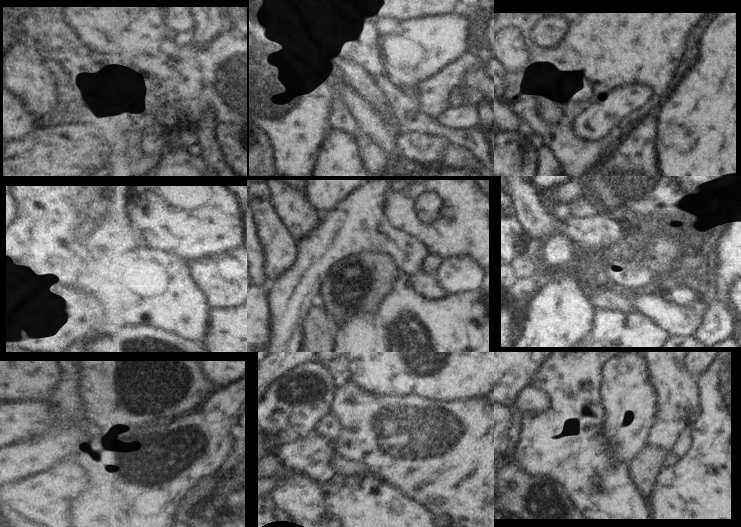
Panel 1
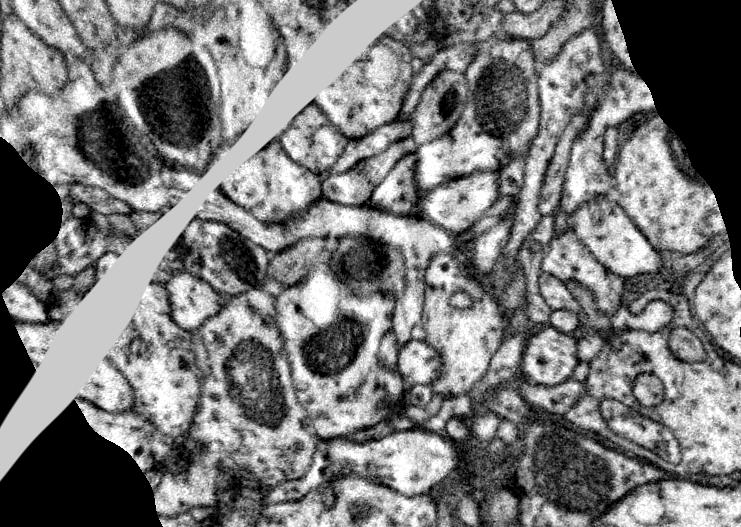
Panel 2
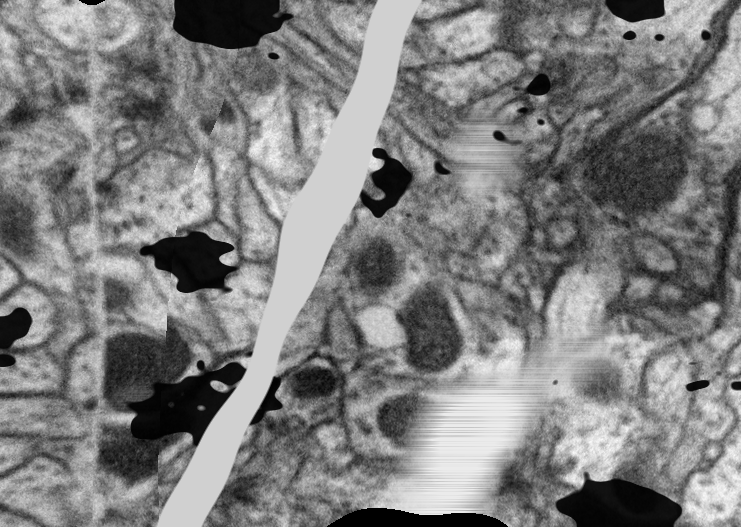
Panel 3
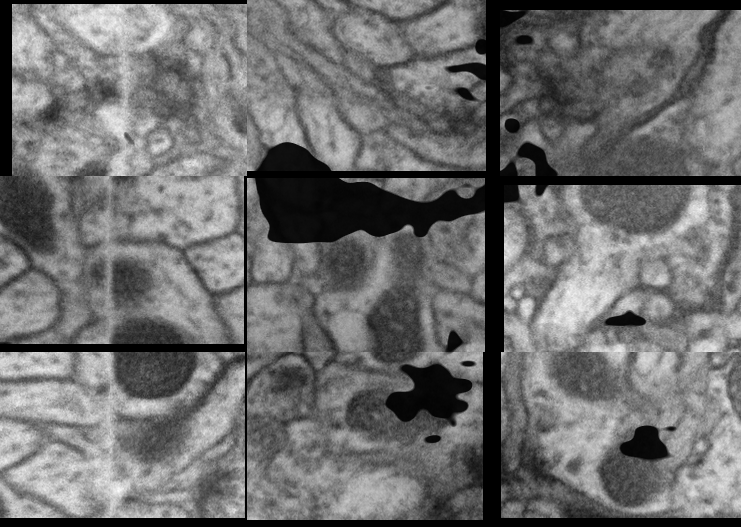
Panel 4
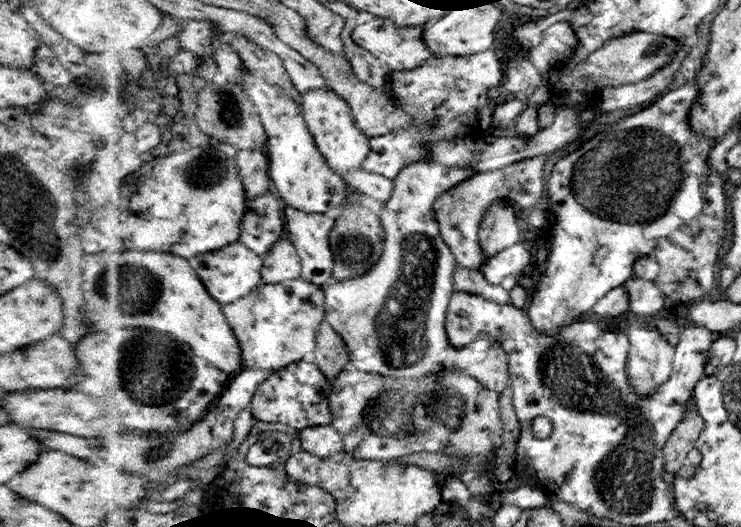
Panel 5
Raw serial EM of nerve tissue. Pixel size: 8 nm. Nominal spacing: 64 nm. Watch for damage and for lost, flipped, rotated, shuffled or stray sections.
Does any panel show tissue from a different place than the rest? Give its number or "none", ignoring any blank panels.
none

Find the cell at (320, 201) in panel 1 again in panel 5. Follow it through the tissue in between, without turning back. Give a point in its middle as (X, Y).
(331, 117)

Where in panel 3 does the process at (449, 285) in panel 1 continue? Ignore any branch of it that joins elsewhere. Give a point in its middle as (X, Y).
(498, 248)

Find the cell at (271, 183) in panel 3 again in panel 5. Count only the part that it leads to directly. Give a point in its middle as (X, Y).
(312, 233)

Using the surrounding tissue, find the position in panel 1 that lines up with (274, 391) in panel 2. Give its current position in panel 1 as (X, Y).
(433, 415)

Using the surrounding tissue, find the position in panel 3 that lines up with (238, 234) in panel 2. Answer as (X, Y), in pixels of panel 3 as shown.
(291, 371)

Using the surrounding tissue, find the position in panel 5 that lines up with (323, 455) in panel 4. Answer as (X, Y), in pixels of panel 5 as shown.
(334, 463)

